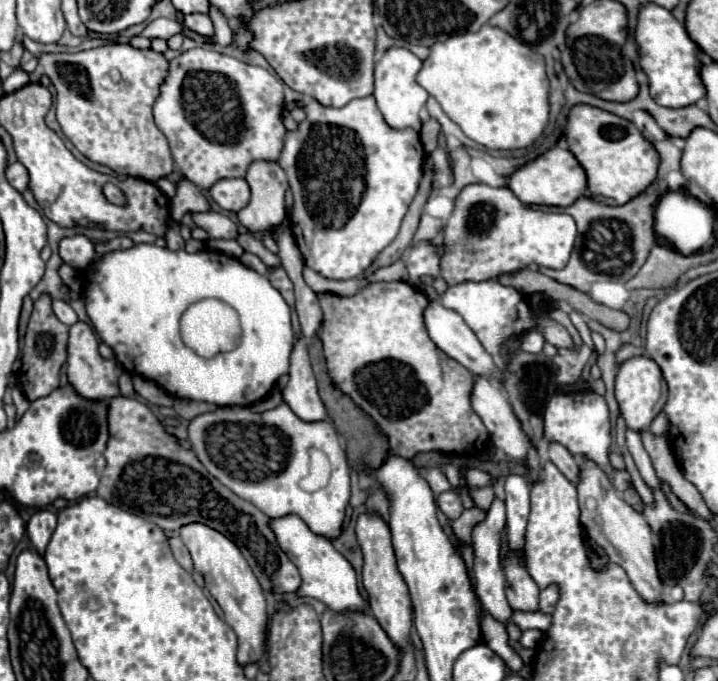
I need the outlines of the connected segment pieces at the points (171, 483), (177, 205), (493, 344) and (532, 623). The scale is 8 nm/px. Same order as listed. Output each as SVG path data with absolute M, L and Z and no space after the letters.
M127 397L111 399L109 401L109 433L111 433L111 439L105 449L107 467L105 467L105 473L97 487L99 497L109 501L111 505L117 505L129 513L135 513L135 515L159 525L165 531L179 531L183 525L189 525L189 523L203 523L207 527L215 527L219 533L223 533L225 537L229 537L231 541L237 543L239 551L245 555L257 581L261 583L263 591L291 593L291 591L299 589L299 585L301 585L299 571L289 561L289 557L281 551L281 547L277 545L275 535L267 525L267 521L269 521L267 515L261 513L249 501L243 501L241 497L231 493L231 489L227 489L223 483L215 481L215 477L211 477L211 473L207 473L207 469L195 457L195 451L183 449L179 445L177 437L173 437L165 431L161 421L153 415L153 411L145 403L139 403L137 399L127 399Z
M187 179L177 183L177 195L171 199L171 217L173 221L181 221L185 213L203 213L211 211L209 201L203 197L203 193Z
M489 279L489 281L481 281L481 283L465 281L459 285L453 285L443 293L441 303L447 309L457 311L465 319L465 323L473 329L473 333L479 337L481 345L491 355L497 355L501 351L503 341L507 341L509 337L523 335L523 331L533 331L539 327L537 315L531 311L525 297L517 289L501 285L497 279Z
M515 611L513 613L513 619L511 619L521 631L527 631L527 629L541 629L541 631L547 631L551 627L551 615L547 613L521 613L521 611Z

